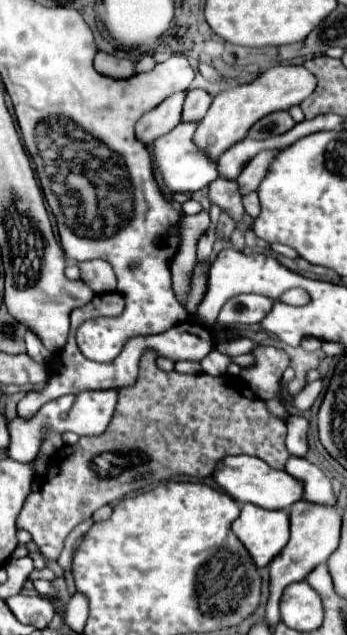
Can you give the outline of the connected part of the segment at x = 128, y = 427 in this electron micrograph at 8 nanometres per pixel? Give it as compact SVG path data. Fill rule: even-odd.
M146 350L140 358L140 376L134 386L118 390L114 418L104 434L80 438L74 446L60 448L50 460L40 492L32 492L18 516L18 528L32 534L40 552L56 560L64 538L94 510L112 504L122 496L154 486L172 476L208 478L226 456L248 454L264 460L276 470L284 470L288 450L284 444L286 424L266 410L266 402L256 398L246 384L230 376L164 372L156 366L158 354ZM102 452L140 452L142 462L112 478L92 478L92 458Z

